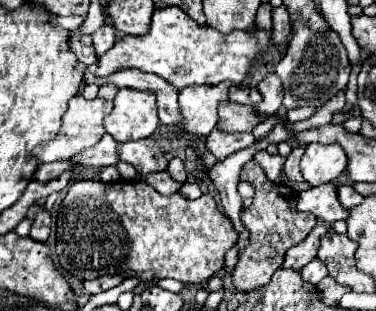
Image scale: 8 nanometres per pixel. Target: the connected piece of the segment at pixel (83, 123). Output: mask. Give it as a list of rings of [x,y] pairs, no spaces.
[[[81,94],[73,96],[69,100],[69,108],[63,116],[63,126],[59,130],[59,134],[51,140],[51,142],[45,142],[45,144],[39,144],[35,150],[33,150],[33,156],[39,158],[41,162],[59,162],[59,160],[71,160],[73,156],[77,156],[79,152],[95,146],[103,134],[105,134],[105,128],[103,128],[103,118],[113,110],[113,102],[109,100],[101,100],[101,98],[93,98],[93,100],[87,100],[83,98]]]

